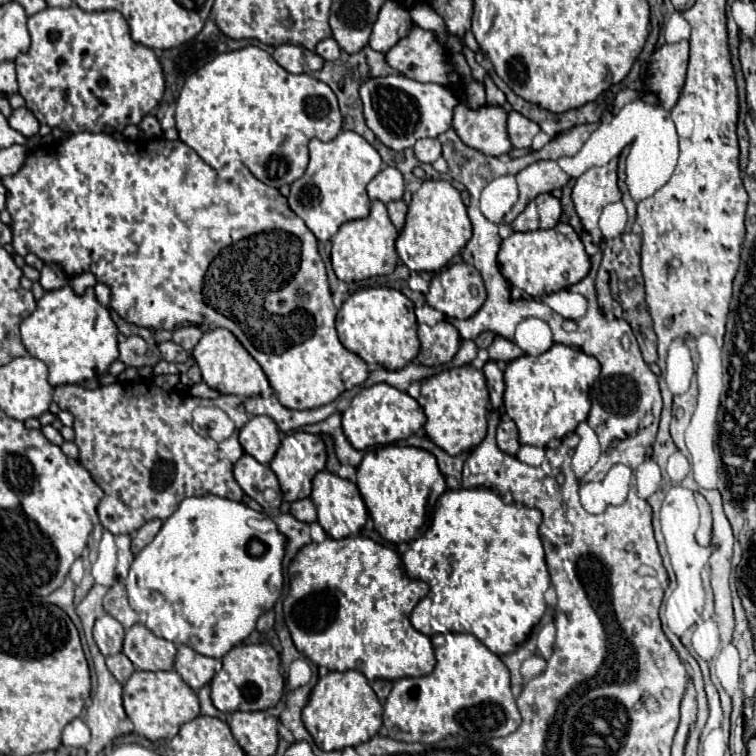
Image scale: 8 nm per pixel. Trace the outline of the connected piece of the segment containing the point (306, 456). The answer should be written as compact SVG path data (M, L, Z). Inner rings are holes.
M297 431L297 433L291 433L291 435L283 437L273 461L269 463L271 471L279 479L283 501L293 503L293 501L309 497L311 495L311 479L313 479L315 473L325 469L325 461L327 461L325 445L323 445L323 441L317 435L309 435L309 433Z

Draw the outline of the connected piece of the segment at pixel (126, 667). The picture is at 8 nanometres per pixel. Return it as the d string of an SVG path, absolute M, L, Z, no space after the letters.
M123 653L109 655L109 657L107 657L107 667L109 667L109 671L113 673L113 677L115 677L119 683L125 683L125 681L133 675L133 671L135 671L133 663L131 663Z

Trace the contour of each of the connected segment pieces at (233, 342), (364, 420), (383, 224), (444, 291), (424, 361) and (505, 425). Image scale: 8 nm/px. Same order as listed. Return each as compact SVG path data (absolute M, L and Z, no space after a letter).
M211 329L205 331L201 341L193 349L193 357L201 369L203 381L217 389L219 393L231 393L239 397L251 397L251 395L269 395L271 385L267 381L267 375L263 373L261 365L247 353L247 349L233 337L227 329Z
M377 383L373 387L361 389L351 399L351 405L343 411L343 431L355 449L391 445L395 441L411 437L423 425L425 425L425 413L419 407L419 403L413 397L409 397L405 391L399 391L385 383Z
M381 201L371 203L371 213L365 219L355 219L347 221L339 227L339 231L331 237L333 249L331 249L331 265L335 275L345 281L361 281L369 279L375 275L389 275L393 273L399 257L395 251L395 239L397 239L397 229L389 219L387 207Z
M455 263L431 279L425 297L445 317L469 319L479 311L487 295L479 271L469 263Z
M439 321L433 327L419 325L419 341L421 341L421 351L415 357L415 361L427 367L449 363L461 345L457 329L447 321Z
M501 415L501 423L497 427L497 445L499 445L501 451L505 451L509 455L515 455L517 449L519 449L517 427L507 415Z

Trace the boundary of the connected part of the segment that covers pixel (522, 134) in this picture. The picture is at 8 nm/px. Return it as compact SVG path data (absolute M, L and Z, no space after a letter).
M511 111L511 113L509 113L507 125L509 125L511 143L513 143L513 147L517 147L517 149L527 149L527 147L531 147L533 137L541 131L537 123L529 121L527 117L523 117L523 115L517 113L517 111Z

